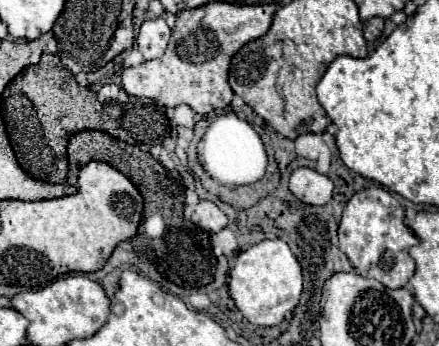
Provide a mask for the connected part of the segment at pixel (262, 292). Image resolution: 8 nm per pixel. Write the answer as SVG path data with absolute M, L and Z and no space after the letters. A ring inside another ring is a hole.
M282 239L260 241L236 255L236 261L230 269L230 297L234 299L240 313L254 325L272 327L286 319L288 313L300 301L302 293L302 271L300 263Z

